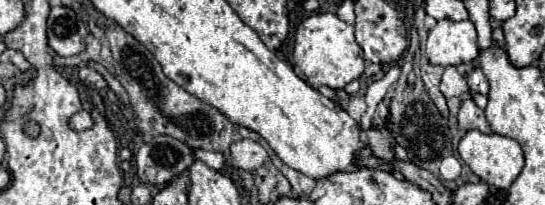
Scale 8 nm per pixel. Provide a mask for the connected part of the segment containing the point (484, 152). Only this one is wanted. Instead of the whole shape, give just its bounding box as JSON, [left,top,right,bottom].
[459,131,523,189]

